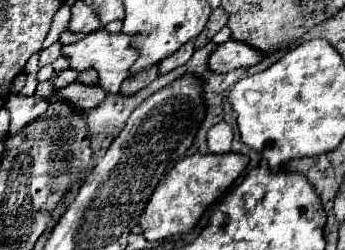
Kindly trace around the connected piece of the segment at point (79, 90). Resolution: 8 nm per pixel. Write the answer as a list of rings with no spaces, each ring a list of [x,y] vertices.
[[[72,83],[68,87],[62,87],[56,91],[56,95],[60,99],[68,101],[70,105],[74,105],[76,109],[96,109],[98,101],[102,101],[106,97],[102,87],[84,85],[84,83]]]

